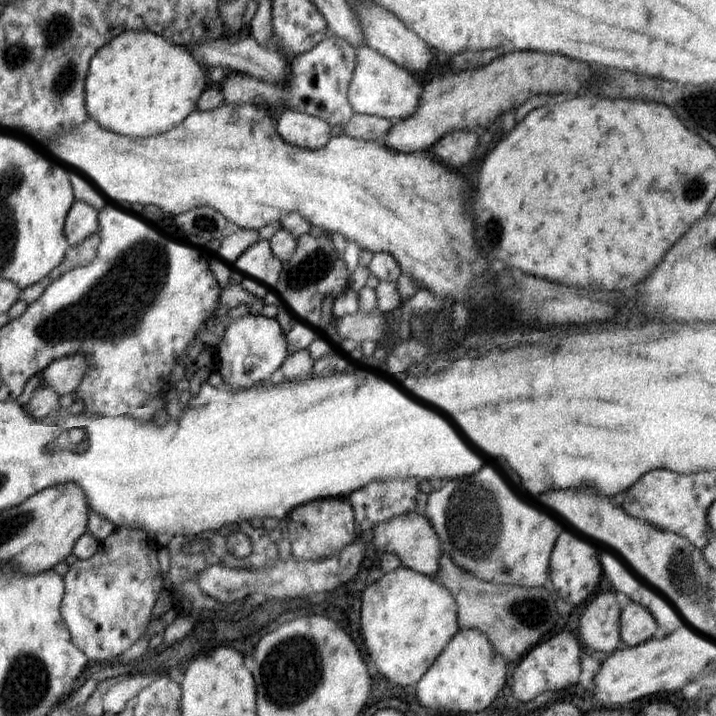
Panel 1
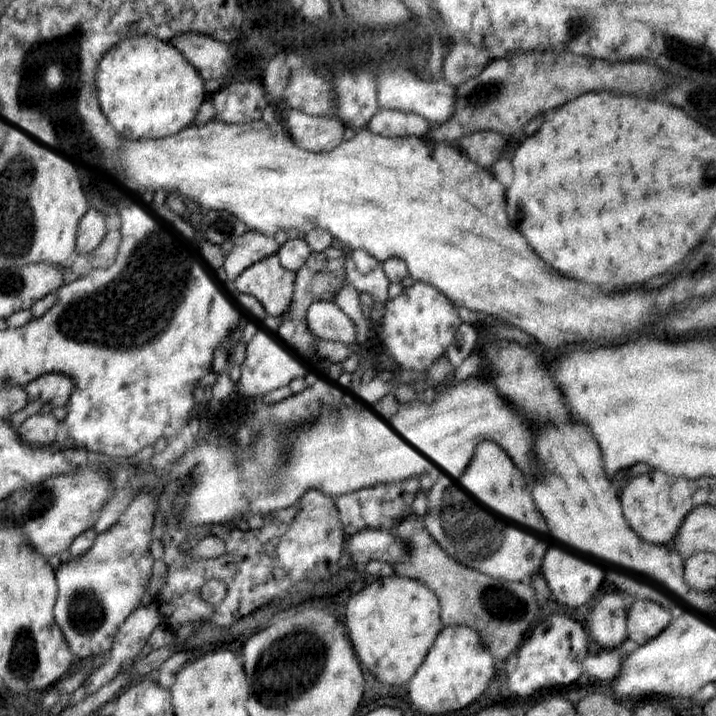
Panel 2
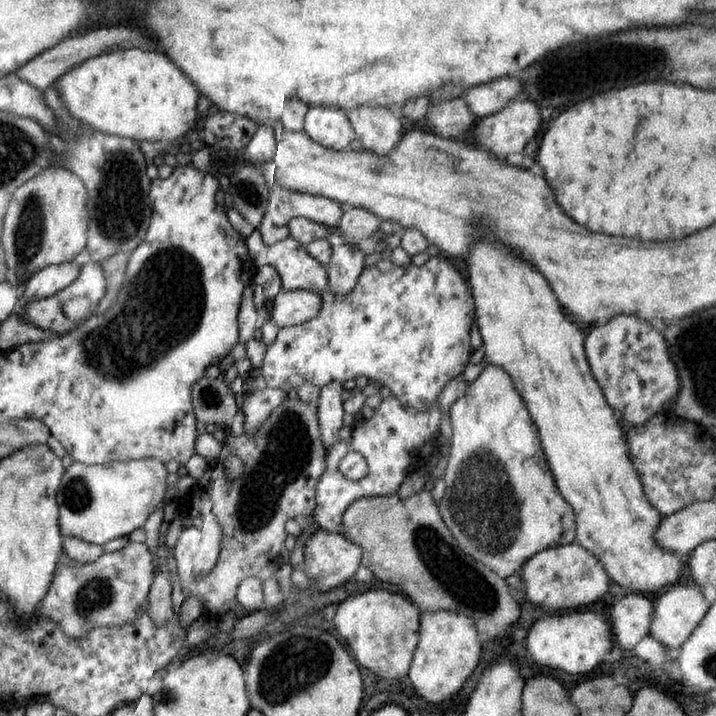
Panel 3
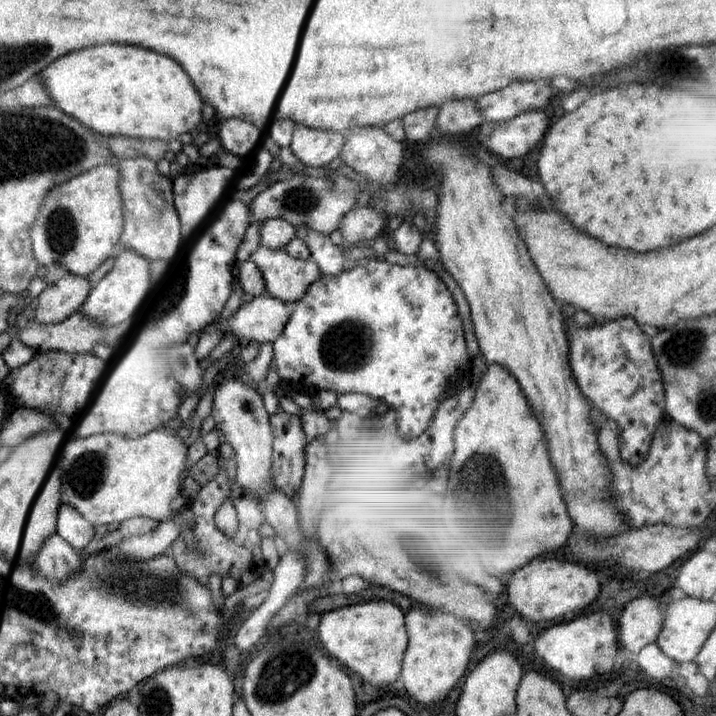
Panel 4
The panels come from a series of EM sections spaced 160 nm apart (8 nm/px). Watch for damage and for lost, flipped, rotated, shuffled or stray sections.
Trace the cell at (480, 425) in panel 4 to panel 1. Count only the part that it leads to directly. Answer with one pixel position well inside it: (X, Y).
(502, 523)

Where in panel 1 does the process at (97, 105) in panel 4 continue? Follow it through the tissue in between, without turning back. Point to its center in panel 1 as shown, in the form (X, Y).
(140, 85)

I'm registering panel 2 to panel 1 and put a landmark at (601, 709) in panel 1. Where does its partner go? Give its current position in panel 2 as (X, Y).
(590, 710)

